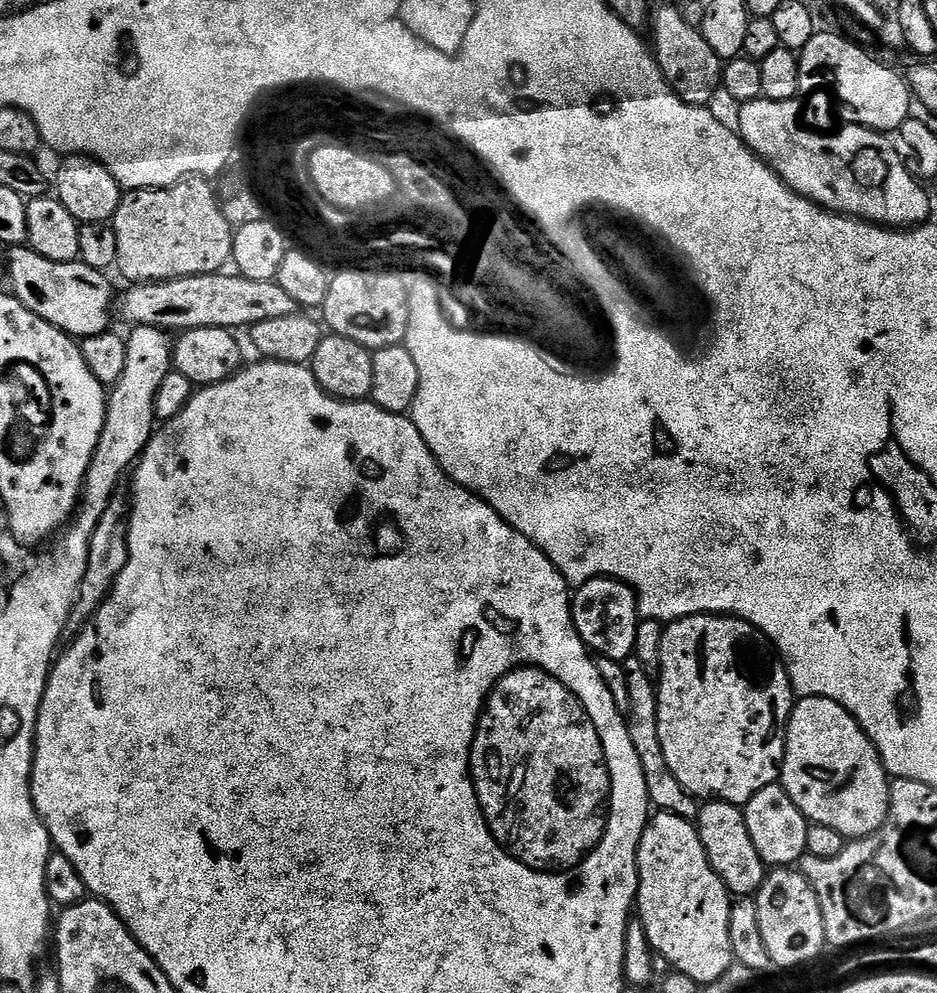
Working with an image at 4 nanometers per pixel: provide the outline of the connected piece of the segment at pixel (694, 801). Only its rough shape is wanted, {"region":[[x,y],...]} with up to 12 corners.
{"region":[[635,654],[623,661],[638,750],[653,809],[695,821],[701,801],[674,778],[658,738],[657,681]]}

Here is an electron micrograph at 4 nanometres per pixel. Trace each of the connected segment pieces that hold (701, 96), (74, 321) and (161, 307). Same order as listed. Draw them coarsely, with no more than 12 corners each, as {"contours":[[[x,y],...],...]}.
{"contours":[[[651,9],[656,63],[678,98],[711,105],[722,61],[678,9]],[[32,248],[8,256],[11,295],[73,338],[109,331],[112,284]],[[223,271],[129,287],[118,312],[165,330],[290,318],[275,280]]]}

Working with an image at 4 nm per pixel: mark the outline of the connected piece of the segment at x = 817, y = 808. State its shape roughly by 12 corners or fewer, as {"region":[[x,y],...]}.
{"region":[[830,698],[793,703],[779,783],[809,822],[879,832],[890,777]]}

